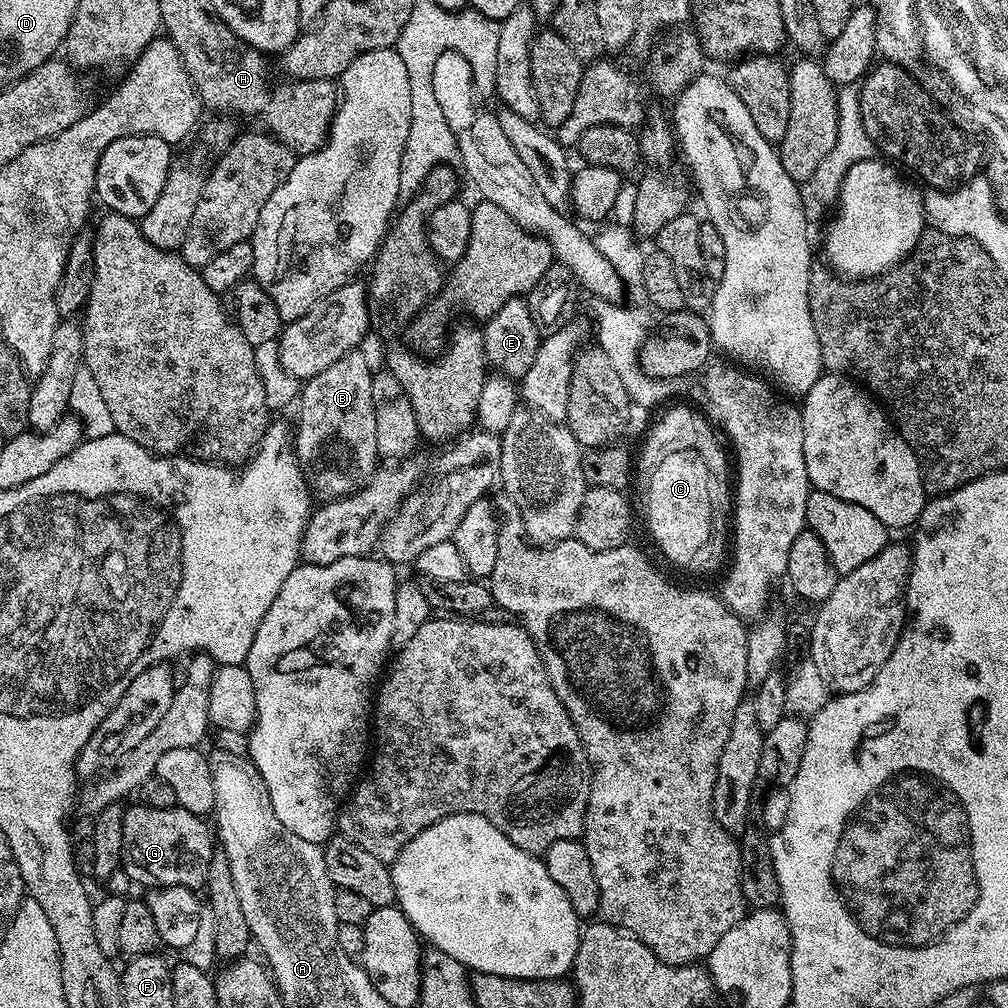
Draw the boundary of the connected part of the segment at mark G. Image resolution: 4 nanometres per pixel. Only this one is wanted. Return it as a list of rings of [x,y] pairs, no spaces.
[[[139,802],[133,804],[133,808],[125,807],[122,818],[123,875],[147,886],[203,889],[214,851],[214,832],[209,821],[179,806],[155,808]]]

